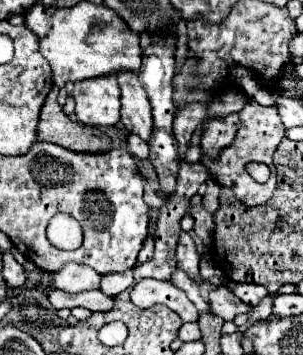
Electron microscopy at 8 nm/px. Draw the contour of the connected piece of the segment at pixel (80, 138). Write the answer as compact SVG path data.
M57 86L51 88L47 100L43 104L39 126L37 126L37 140L61 144L69 150L77 152L105 152L111 148L111 138L95 126L85 126L73 122L57 102Z

